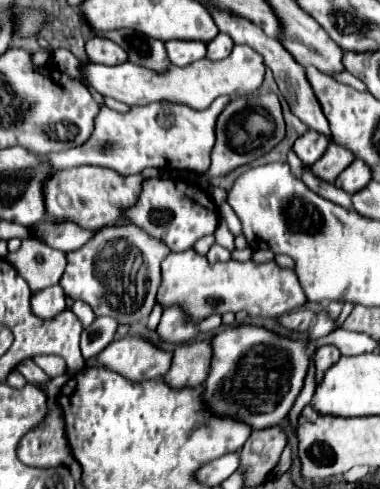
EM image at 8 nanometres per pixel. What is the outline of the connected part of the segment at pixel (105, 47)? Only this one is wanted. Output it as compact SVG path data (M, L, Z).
M90 37L86 41L86 53L92 63L104 63L104 65L120 65L128 61L128 55L122 47L112 43L104 37Z

